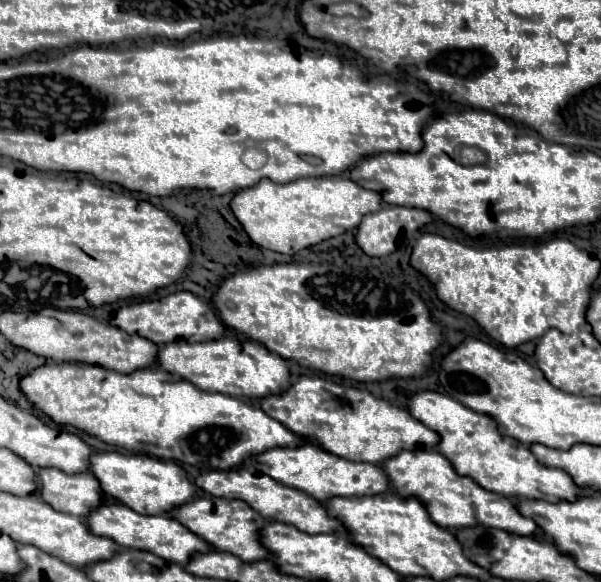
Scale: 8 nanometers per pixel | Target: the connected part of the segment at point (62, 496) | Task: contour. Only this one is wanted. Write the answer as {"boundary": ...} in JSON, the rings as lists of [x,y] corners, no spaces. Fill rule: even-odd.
{"boundary":[[[38,468],[36,482],[46,504],[72,516],[84,518],[104,502],[100,484],[90,472],[66,474],[58,468]]]}

